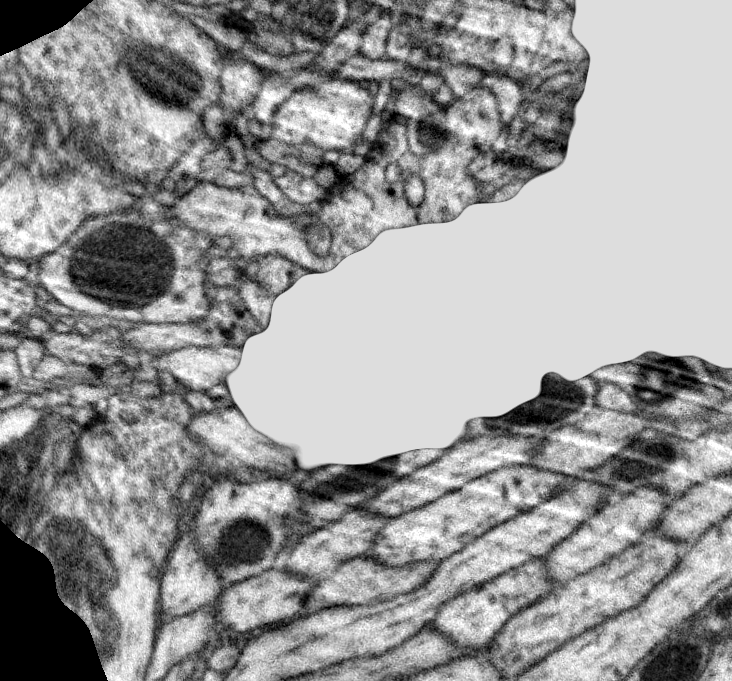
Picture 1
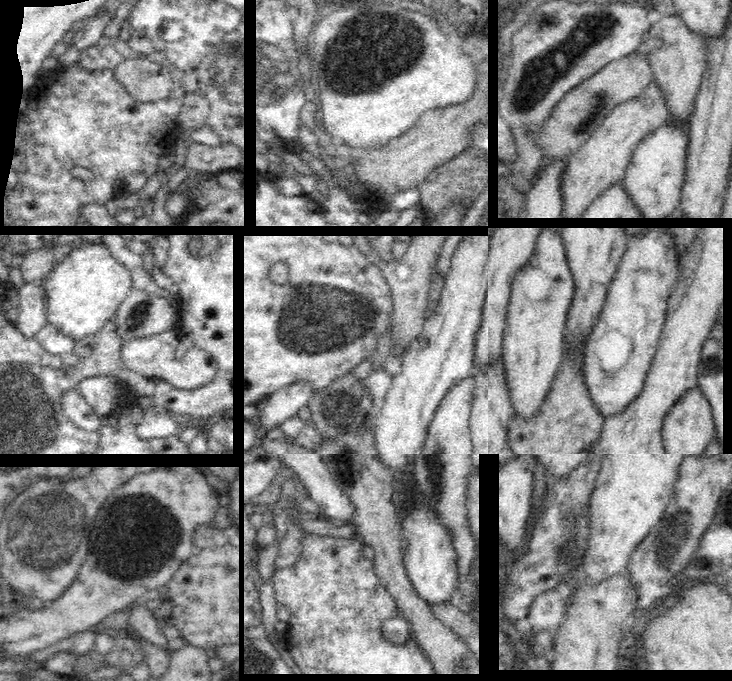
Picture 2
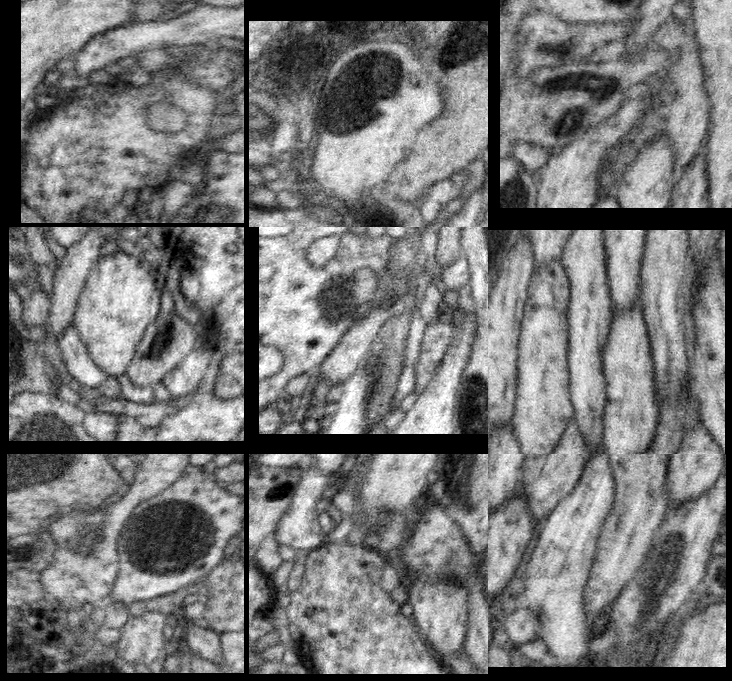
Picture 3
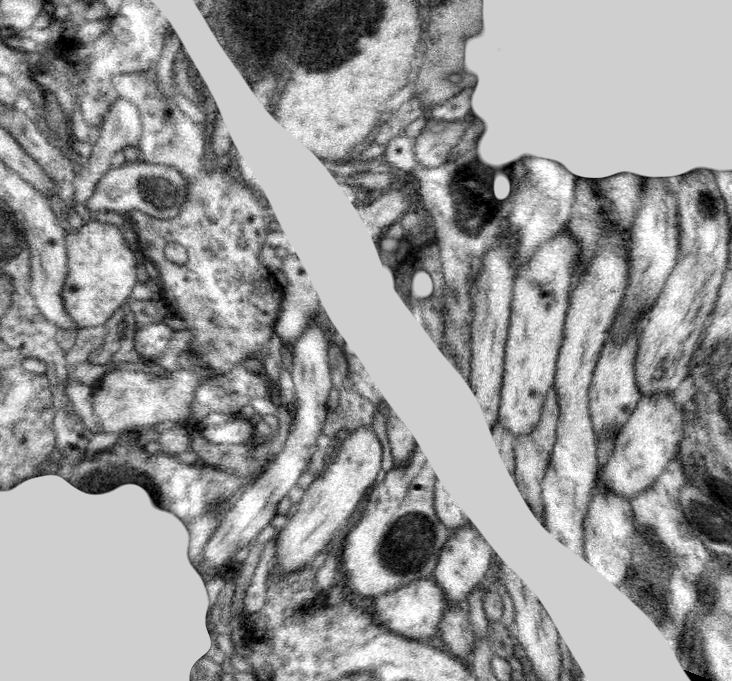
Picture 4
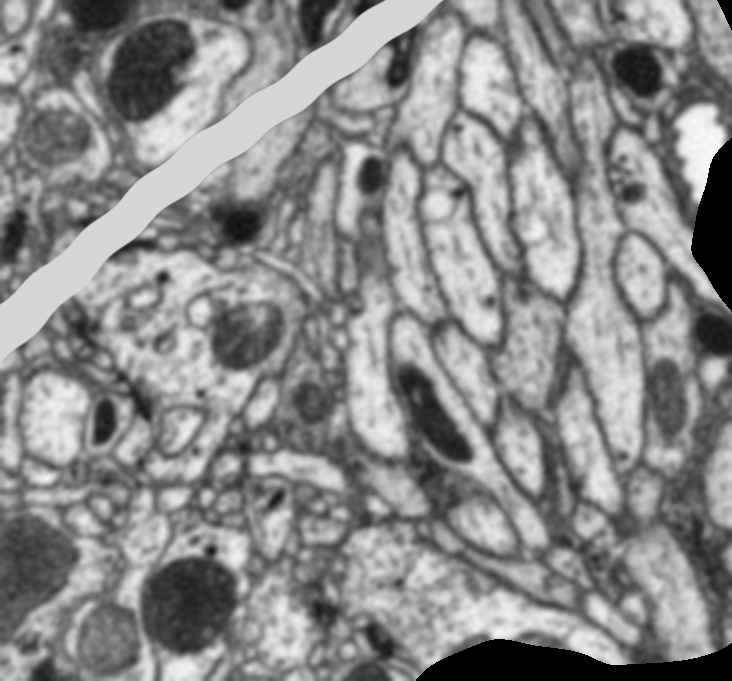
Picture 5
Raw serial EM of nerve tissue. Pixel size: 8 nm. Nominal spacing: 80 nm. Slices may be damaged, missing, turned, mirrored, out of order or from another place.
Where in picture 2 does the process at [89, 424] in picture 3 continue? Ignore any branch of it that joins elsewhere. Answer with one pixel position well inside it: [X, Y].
[75, 407]

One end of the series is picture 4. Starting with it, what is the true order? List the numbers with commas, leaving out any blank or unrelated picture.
4, 1, 3, 5, 2

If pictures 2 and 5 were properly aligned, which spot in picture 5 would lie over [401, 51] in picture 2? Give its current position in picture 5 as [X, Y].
[177, 50]

